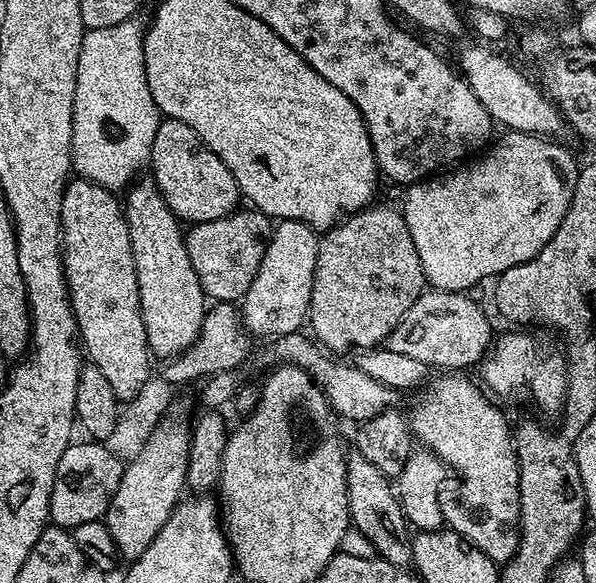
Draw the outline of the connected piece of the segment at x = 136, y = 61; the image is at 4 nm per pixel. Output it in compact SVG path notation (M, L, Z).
M138 18L116 26L91 28L82 37L70 162L81 179L96 182L115 194L129 189L139 175L137 172L147 167L160 123L152 90L148 90L143 39L144 24Z

